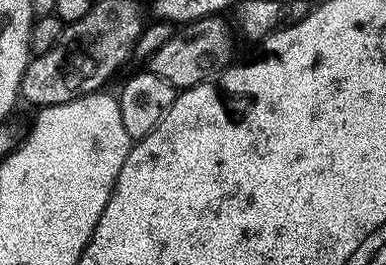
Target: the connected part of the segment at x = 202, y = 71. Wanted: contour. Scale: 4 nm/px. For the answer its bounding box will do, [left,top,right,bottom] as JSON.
[150,16,233,91]

